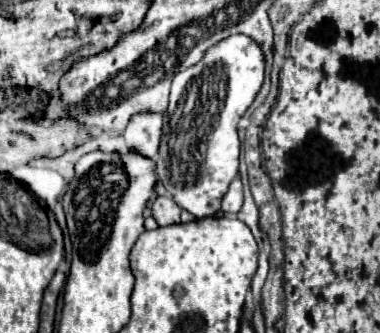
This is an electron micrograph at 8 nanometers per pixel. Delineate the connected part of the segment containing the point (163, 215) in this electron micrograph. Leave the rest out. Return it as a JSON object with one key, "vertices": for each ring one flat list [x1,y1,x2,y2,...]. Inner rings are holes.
{"vertices":[[159,196,151,206,151,214,159,226,179,224,179,212,181,208,169,196]]}

